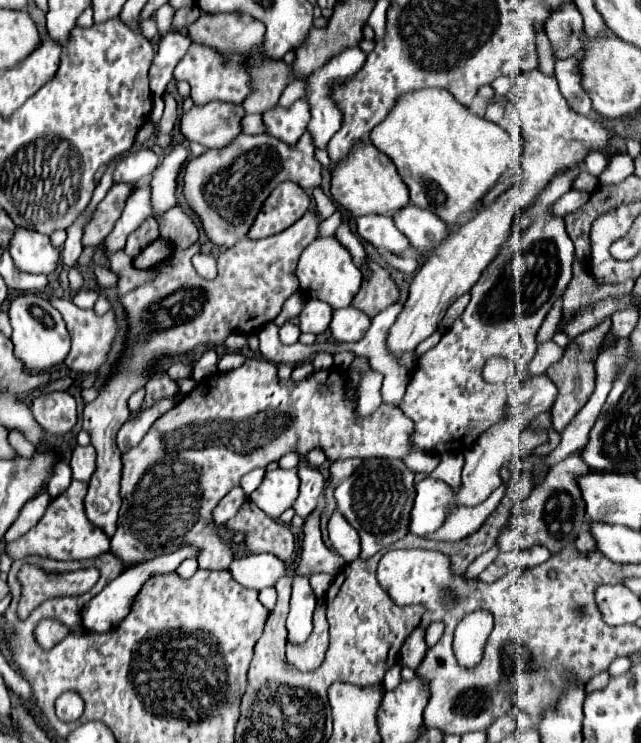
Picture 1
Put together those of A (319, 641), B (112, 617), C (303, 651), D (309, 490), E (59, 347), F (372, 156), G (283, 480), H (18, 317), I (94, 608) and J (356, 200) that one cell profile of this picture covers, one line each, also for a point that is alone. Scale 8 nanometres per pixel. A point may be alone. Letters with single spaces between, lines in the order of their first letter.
A C
B I
D
E H
F J
G

